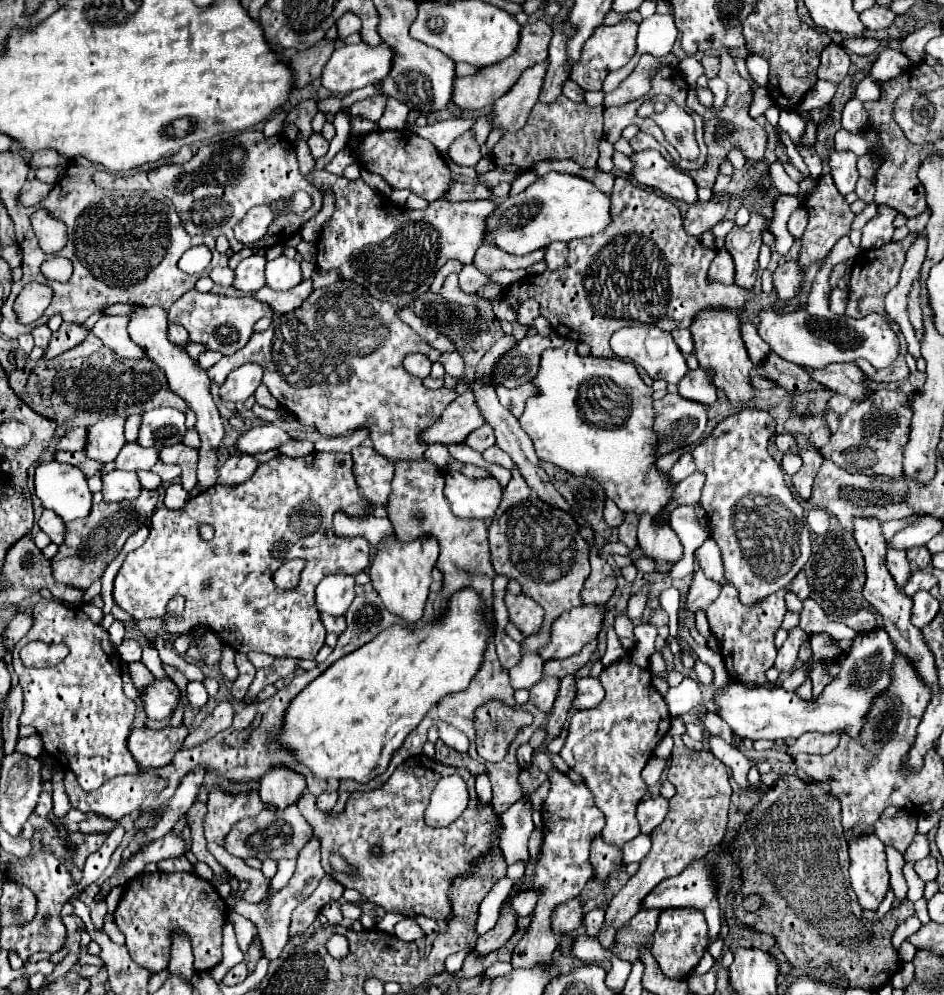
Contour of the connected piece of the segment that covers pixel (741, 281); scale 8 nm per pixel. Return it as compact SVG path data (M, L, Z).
M751 213L745 227L733 227L725 239L725 249L731 251L735 261L735 283L743 289L751 289L757 275L757 255L761 247L761 231L765 229L765 217Z

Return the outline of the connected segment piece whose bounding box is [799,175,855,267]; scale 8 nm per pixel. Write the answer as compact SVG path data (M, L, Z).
M823 175L819 179L817 189L813 191L813 195L805 201L805 209L809 213L809 225L801 237L803 247L799 253L799 263L801 267L809 267L811 263L815 263L817 259L825 259L827 253L833 249L833 245L837 243L837 239L841 239L843 235L849 235L851 229L851 221L853 221L853 211L849 209L849 205L845 203L845 199L841 197L841 193L835 189L831 175Z

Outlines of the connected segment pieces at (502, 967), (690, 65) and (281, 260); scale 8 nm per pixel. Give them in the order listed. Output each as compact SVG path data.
M497 962L491 966L489 966L485 971L484 975L487 978L493 979L498 976L507 975L507 973L510 973L512 971L512 965L511 963L506 962Z
M689 55L689 57L683 57L683 59L681 59L681 63L679 63L679 71L685 75L685 81L687 81L689 85L695 85L697 77L703 73L701 63L699 63L693 55Z
M277 257L267 263L265 279L267 279L267 283L265 283L267 287L271 287L275 291L289 291L301 283L299 263L289 257Z

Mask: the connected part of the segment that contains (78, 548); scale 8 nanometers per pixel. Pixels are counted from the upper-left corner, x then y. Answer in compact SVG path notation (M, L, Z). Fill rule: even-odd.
M143 489L139 499L135 501L121 501L121 503L97 503L85 519L77 519L67 523L65 541L59 545L57 555L51 559L53 579L57 583L65 583L77 589L87 589L93 581L101 577L107 565L115 559L121 551L123 543L129 535L133 535L157 509L157 491Z

